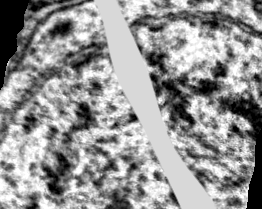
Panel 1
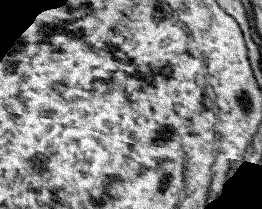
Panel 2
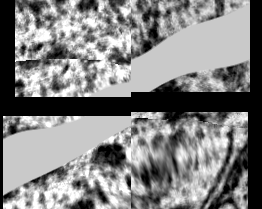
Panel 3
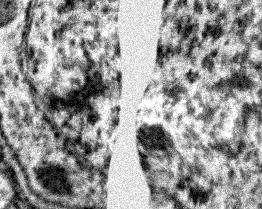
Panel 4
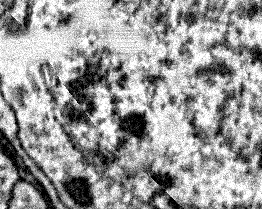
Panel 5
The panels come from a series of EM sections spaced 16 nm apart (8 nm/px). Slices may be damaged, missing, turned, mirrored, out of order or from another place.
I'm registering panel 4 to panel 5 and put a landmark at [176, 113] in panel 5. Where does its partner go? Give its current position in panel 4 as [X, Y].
[194, 125]

